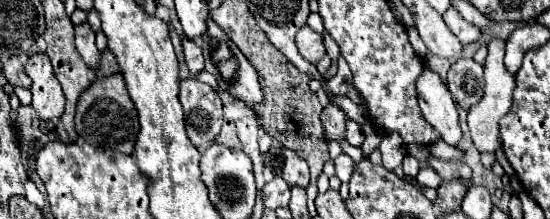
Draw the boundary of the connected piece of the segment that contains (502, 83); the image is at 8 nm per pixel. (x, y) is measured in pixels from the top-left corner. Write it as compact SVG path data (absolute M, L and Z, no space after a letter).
M494 37L488 43L488 57L484 63L484 79L486 79L486 87L484 87L484 99L474 105L468 111L468 127L470 127L470 135L474 139L474 145L480 153L488 151L488 153L496 153L500 149L500 119L508 113L510 105L512 105L512 93L516 87L516 79L514 75L504 67L504 47L506 41Z

